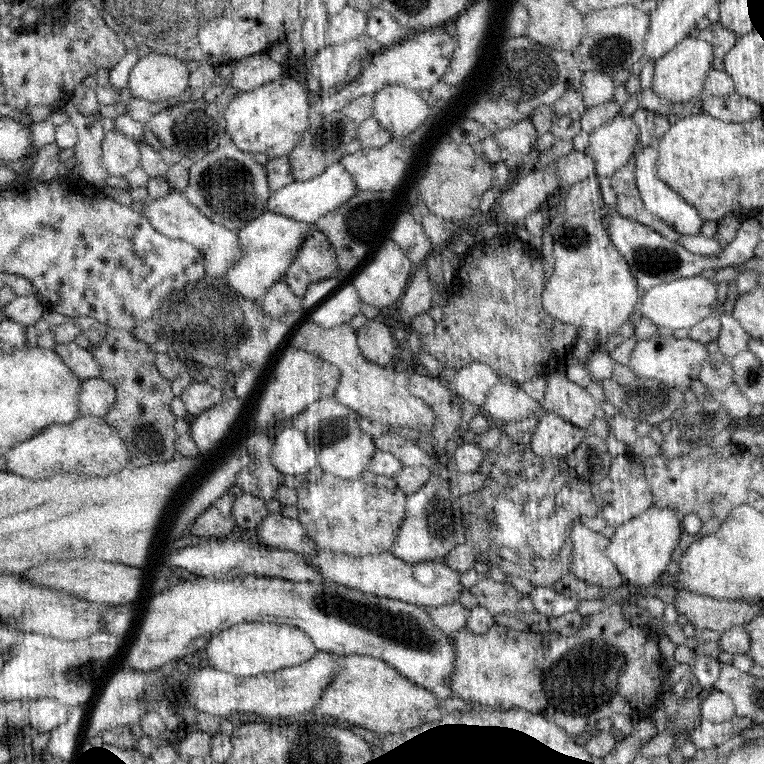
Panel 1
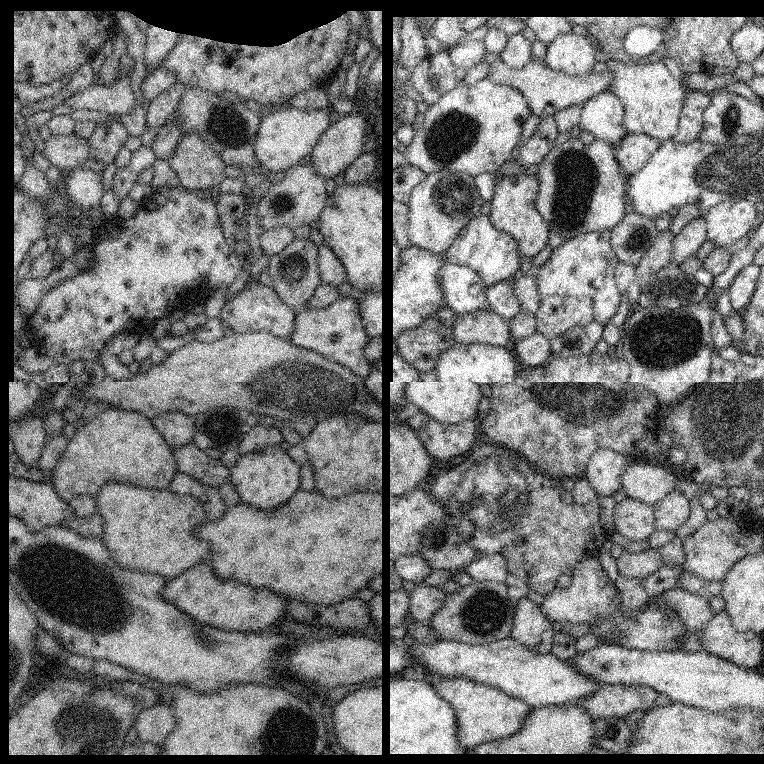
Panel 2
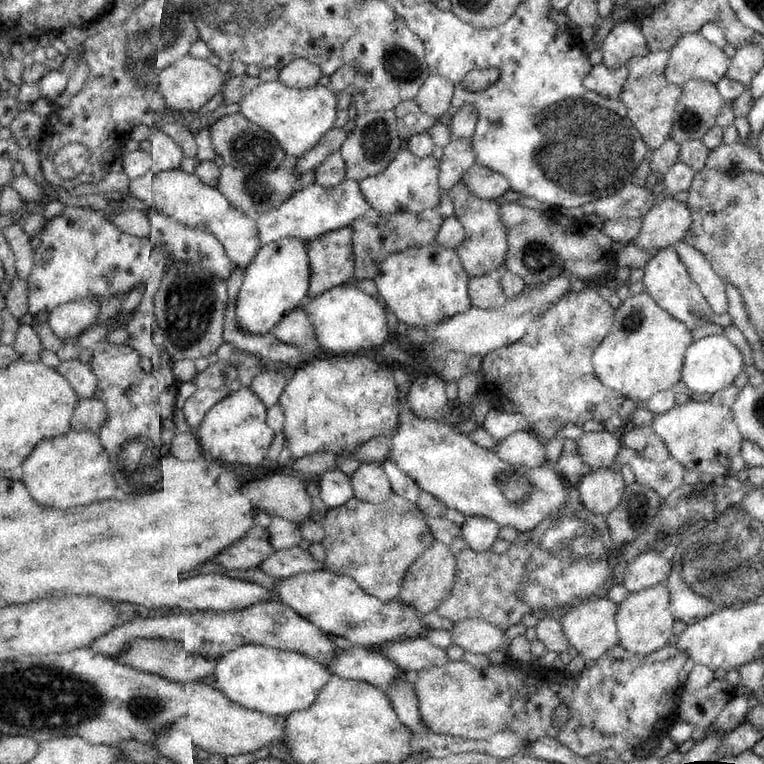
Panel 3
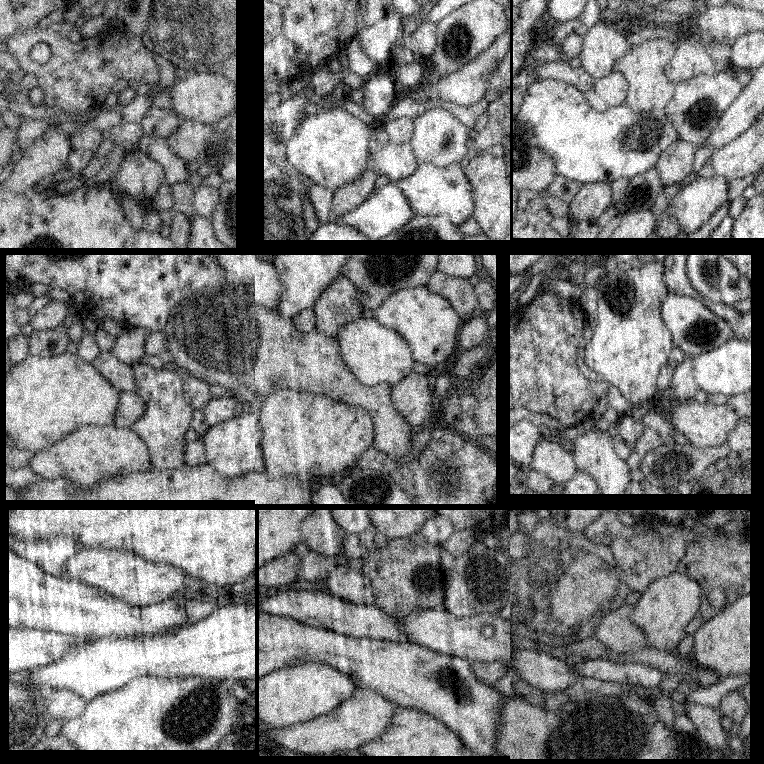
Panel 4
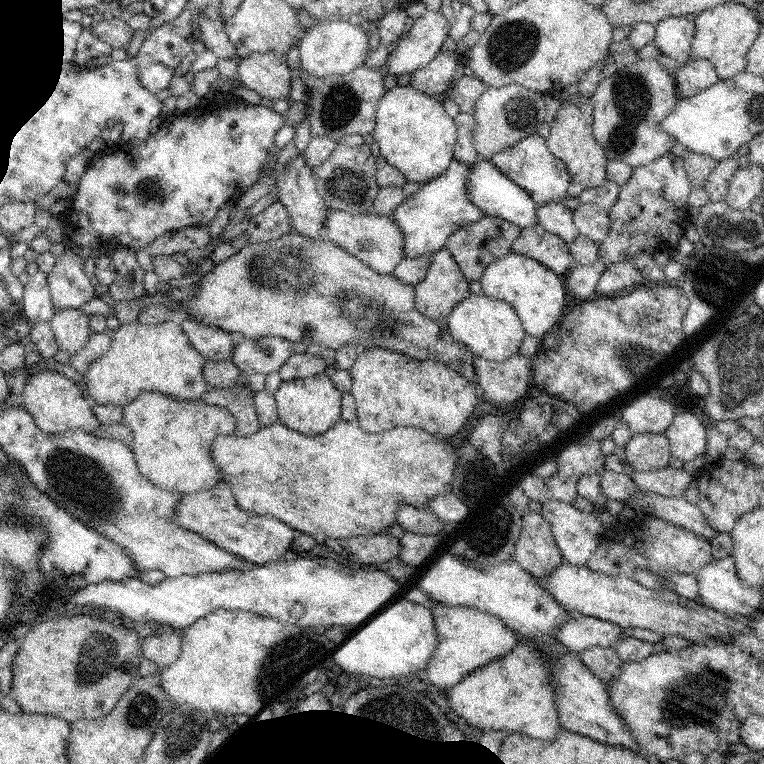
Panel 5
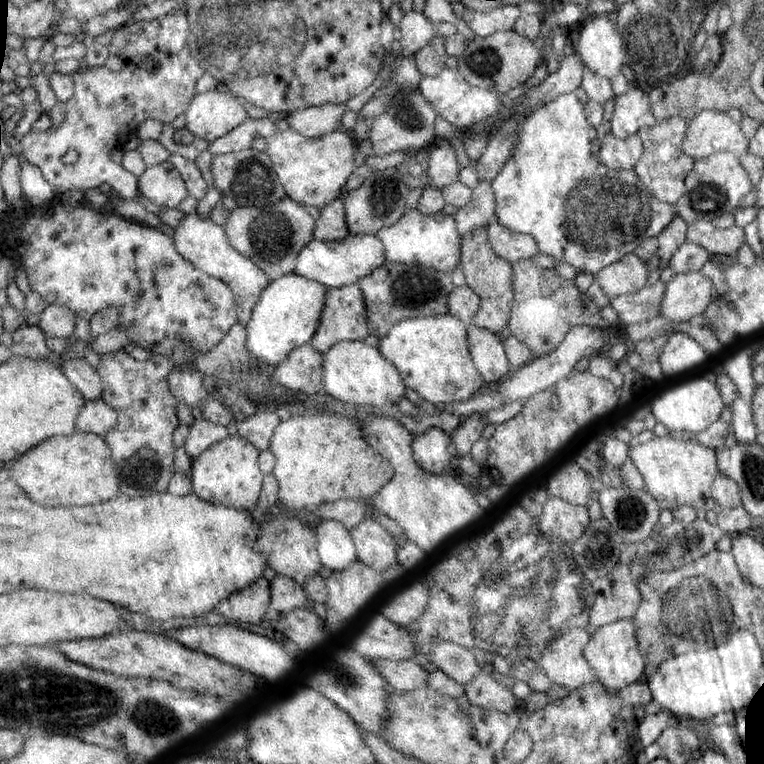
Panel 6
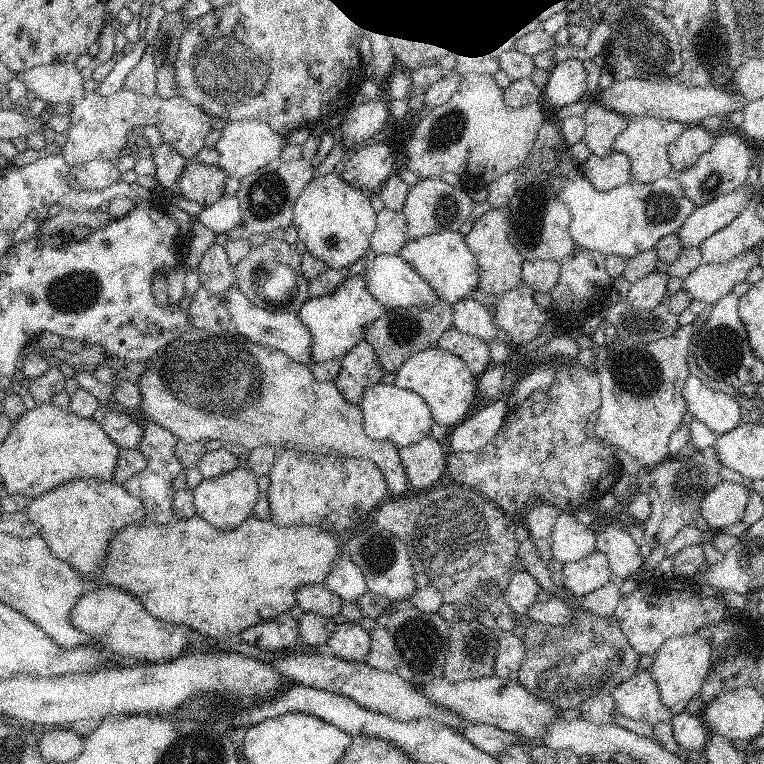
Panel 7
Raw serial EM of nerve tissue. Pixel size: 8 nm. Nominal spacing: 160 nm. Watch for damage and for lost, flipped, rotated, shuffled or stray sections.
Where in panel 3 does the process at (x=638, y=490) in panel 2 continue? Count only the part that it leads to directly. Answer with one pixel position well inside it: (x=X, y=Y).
(x=522, y=449)

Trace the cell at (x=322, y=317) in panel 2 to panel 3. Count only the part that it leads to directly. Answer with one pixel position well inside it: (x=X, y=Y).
(x=185, y=198)

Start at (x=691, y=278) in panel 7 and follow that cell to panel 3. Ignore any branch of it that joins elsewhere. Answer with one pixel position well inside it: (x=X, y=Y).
(x=667, y=224)

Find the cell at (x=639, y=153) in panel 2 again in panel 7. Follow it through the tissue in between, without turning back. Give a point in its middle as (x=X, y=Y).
(x=606, y=174)

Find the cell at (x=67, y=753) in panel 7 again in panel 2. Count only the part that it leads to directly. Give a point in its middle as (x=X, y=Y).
(x=156, y=724)

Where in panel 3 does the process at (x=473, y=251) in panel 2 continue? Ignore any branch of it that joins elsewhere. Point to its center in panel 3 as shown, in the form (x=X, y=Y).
(x=409, y=184)

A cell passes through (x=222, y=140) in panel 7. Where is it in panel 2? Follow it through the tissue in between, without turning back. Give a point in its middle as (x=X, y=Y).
(x=285, y=137)

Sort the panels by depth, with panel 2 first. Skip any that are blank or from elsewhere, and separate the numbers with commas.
2, 5, 7, 4, 1, 6, 3

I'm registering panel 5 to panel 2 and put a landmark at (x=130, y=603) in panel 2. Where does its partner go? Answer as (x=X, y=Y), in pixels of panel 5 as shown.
(x=168, y=523)

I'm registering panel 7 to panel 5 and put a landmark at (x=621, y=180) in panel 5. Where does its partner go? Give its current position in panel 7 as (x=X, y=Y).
(x=540, y=276)

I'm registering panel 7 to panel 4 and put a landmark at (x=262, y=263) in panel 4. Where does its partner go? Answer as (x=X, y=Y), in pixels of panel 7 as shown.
(x=279, y=314)

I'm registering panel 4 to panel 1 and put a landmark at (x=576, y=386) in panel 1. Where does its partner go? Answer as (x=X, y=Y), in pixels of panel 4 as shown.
(x=605, y=444)

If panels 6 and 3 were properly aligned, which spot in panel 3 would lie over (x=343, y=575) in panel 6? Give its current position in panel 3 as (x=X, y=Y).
(x=349, y=519)

